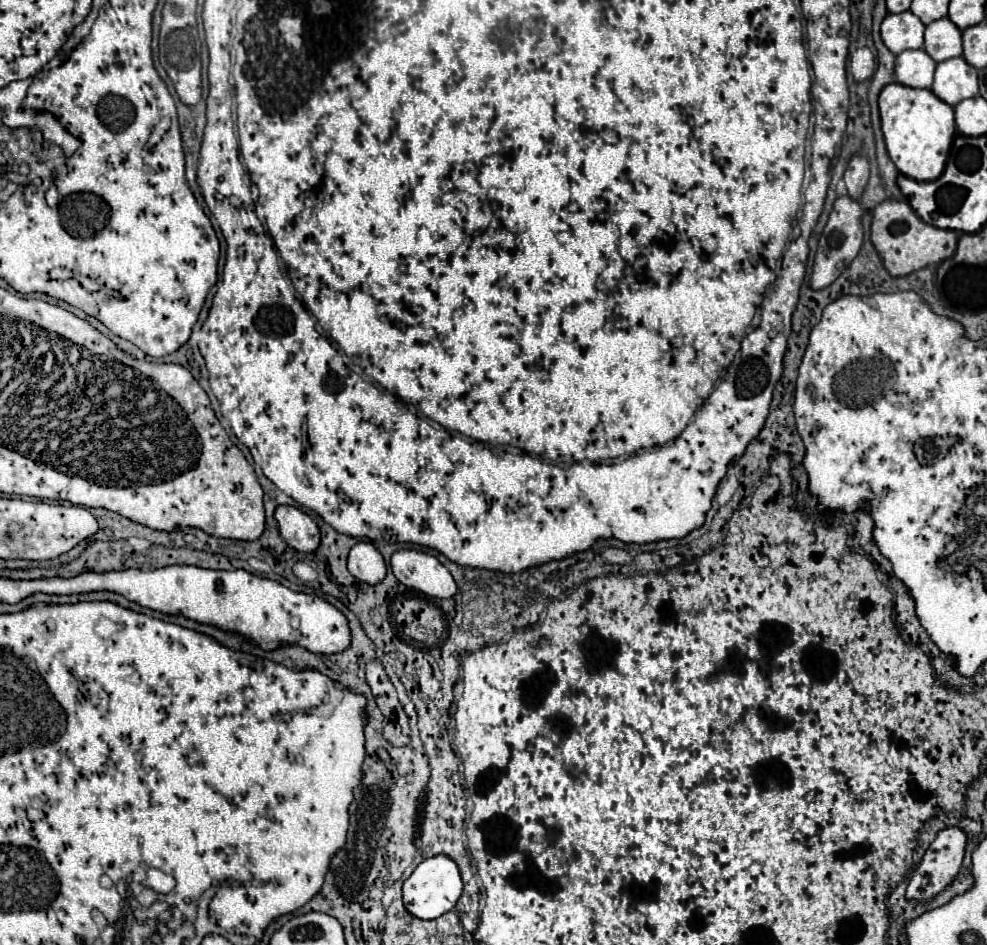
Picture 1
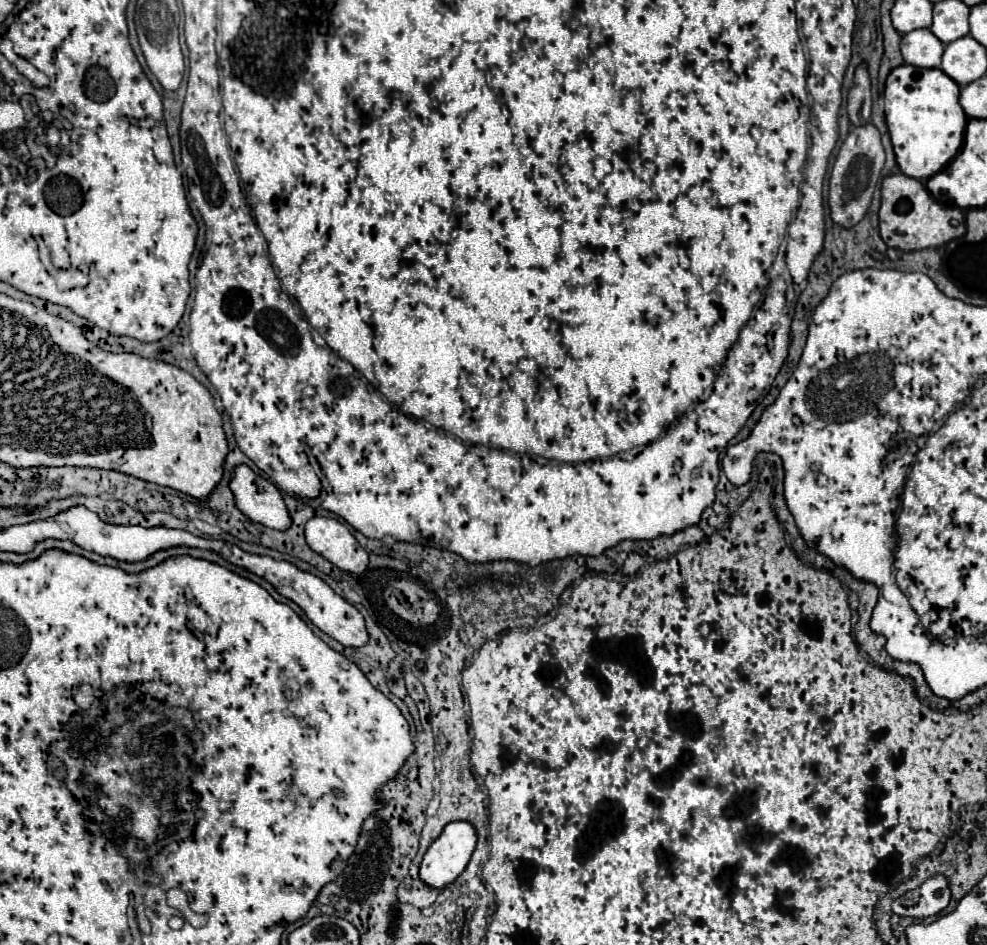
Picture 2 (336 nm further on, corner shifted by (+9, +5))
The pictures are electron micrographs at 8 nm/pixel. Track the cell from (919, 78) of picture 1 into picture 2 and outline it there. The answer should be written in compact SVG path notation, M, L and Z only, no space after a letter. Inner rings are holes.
M913 30L903 36L901 42L901 54L905 64L917 66L917 68L939 68L941 56L943 56L943 42L931 34L931 30Z

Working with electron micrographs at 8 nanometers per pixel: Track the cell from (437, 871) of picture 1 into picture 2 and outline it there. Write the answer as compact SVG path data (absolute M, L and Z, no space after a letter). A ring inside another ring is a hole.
M449 822L429 846L419 866L419 878L431 888L449 886L467 866L475 850L475 828L469 822Z

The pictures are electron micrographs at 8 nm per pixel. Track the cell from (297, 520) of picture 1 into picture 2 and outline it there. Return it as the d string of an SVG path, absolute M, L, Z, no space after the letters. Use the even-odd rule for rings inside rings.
M247 466L235 468L231 490L235 494L237 508L249 520L273 530L287 530L287 526L291 526L291 516L281 492L269 480L261 478Z

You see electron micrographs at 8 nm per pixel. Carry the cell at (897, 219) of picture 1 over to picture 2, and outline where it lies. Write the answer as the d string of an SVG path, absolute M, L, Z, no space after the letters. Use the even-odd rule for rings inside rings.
M891 174L881 182L879 234L889 248L897 248L901 252L937 248L965 234L965 214L961 208L947 208L933 200L923 182L905 174Z

